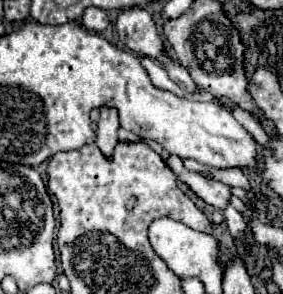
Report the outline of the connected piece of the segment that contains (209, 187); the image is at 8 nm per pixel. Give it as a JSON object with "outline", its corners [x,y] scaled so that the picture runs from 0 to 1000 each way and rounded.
{"outline":[[[597,531],[590,544],[590,565],[618,585],[618,599],[654,619],[710,680],[724,680],[731,694],[774,707],[774,714],[795,714],[809,701],[809,680],[816,680],[816,639],[788,619],[767,619],[767,612],[739,612],[739,605],[717,605],[710,592],[689,592],[689,585],[668,585],[640,537],[633,531]]]}

